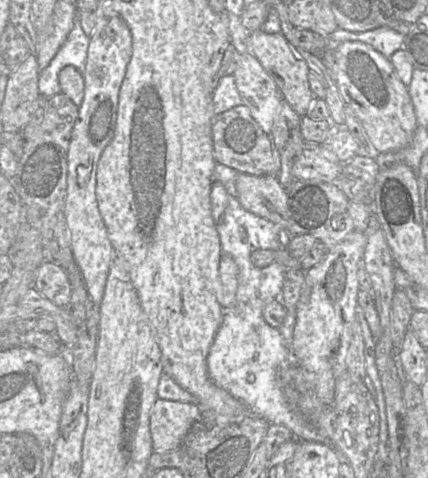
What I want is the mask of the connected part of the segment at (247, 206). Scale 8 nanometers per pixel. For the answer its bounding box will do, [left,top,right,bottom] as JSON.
[237,173,288,230]

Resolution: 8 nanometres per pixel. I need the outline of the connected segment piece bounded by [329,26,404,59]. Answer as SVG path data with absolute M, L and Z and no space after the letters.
M382 26L365 32L353 32L339 28L331 33L329 38L338 44L344 41L360 41L369 44L390 59L393 53L401 49L404 35L390 27Z

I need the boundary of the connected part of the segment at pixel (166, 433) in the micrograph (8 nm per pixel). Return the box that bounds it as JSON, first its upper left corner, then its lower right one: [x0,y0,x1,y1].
[150,398,201,453]

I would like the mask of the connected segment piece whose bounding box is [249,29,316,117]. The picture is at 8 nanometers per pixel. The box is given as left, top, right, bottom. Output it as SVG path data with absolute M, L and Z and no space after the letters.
M262 29L251 31L249 52L259 60L264 69L273 77L282 92L283 98L300 116L306 116L310 105L316 98L308 82L308 74L311 70L283 33L267 33Z

